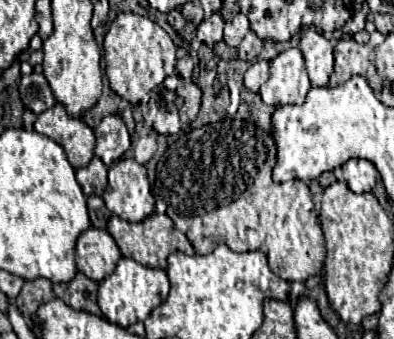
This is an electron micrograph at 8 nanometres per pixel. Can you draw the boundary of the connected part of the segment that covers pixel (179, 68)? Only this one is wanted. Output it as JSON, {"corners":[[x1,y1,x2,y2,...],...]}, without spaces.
{"corners":[[186,56,178,59,178,65,176,65,176,73,182,75,184,79,190,79,193,74,195,63,191,57]]}

